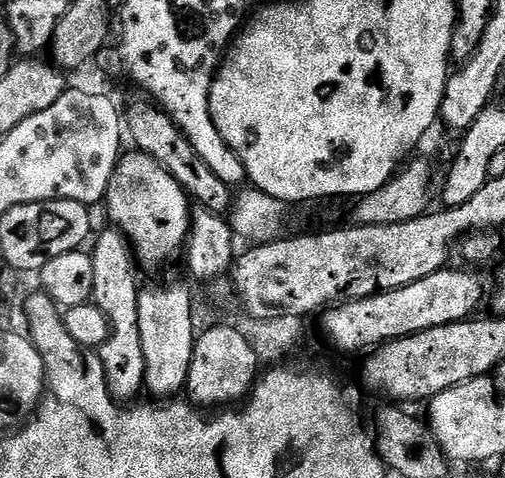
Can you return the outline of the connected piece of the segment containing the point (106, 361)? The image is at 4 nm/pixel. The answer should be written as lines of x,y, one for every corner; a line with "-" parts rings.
107,226
107,231
102,231
93,240
94,247
90,251
92,257
92,270
94,276
94,306
104,313
104,317
110,322
110,336
105,339
101,347
97,348
97,355
104,365
106,374
106,384
113,399
119,401
134,401
139,398
138,394
143,394
146,382
144,381
144,345
140,345
140,317
138,316
138,293
140,284
134,276
136,260
132,254
132,248
126,241
125,235
117,227

